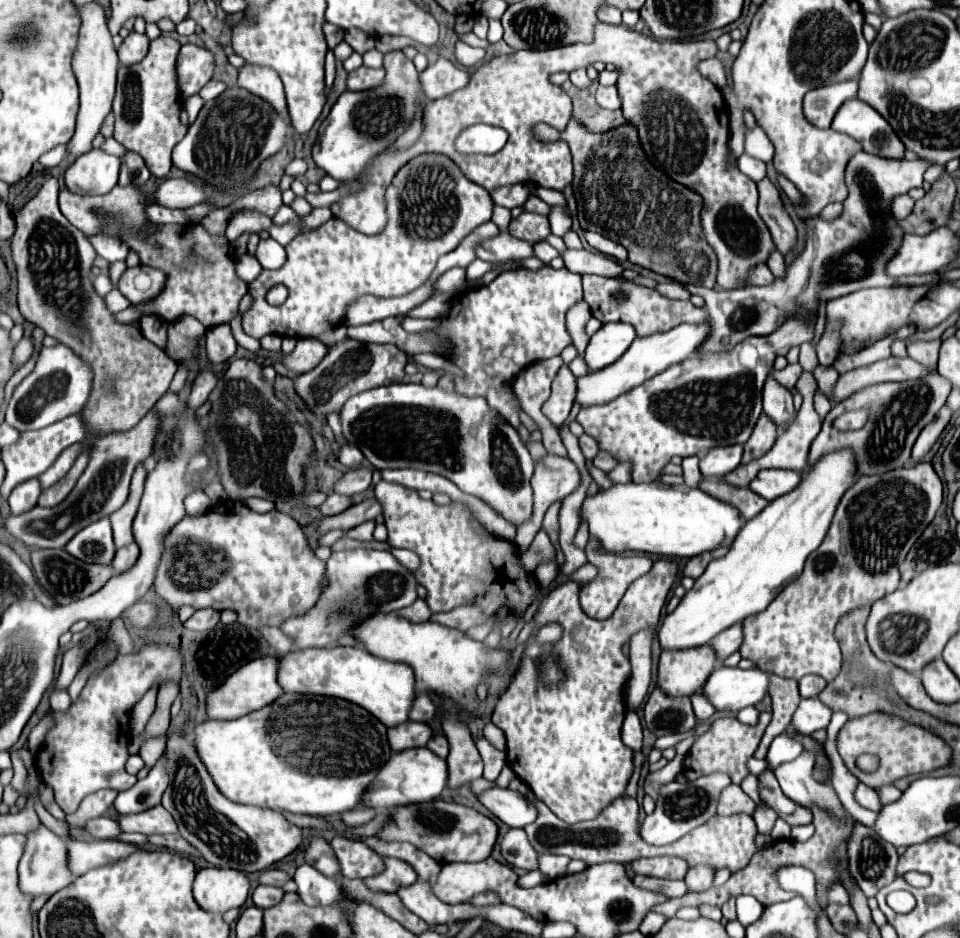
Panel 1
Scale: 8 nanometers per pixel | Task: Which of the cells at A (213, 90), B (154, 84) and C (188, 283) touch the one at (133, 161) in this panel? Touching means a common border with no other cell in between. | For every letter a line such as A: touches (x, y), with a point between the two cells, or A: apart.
A: apart
B: touches (143, 160)
C: touches (126, 186)

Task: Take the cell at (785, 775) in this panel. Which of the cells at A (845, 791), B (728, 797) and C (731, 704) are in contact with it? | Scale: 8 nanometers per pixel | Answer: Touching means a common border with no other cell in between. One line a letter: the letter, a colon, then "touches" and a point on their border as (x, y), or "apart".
A: touches (839, 799)
B: apart
C: apart

